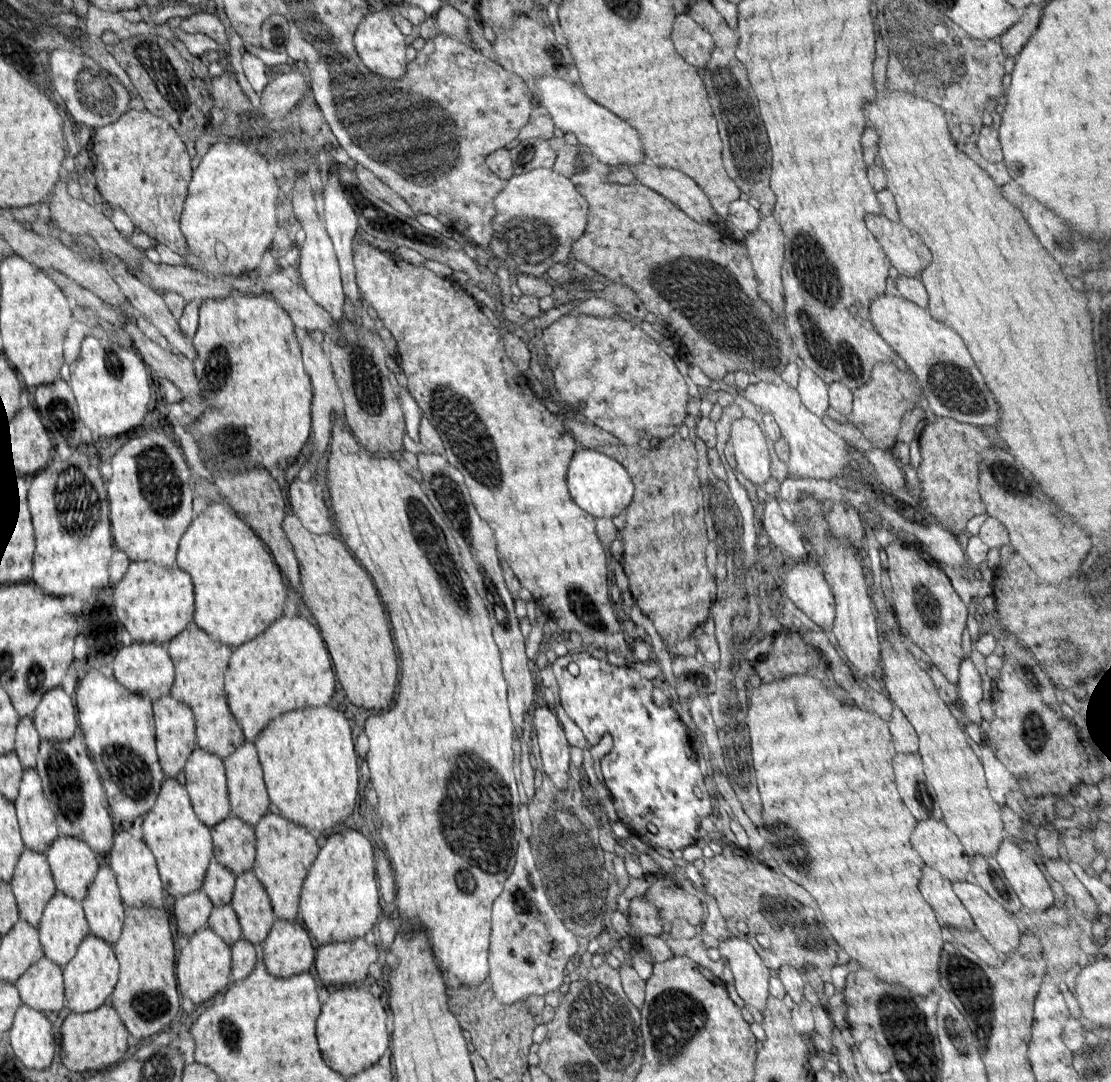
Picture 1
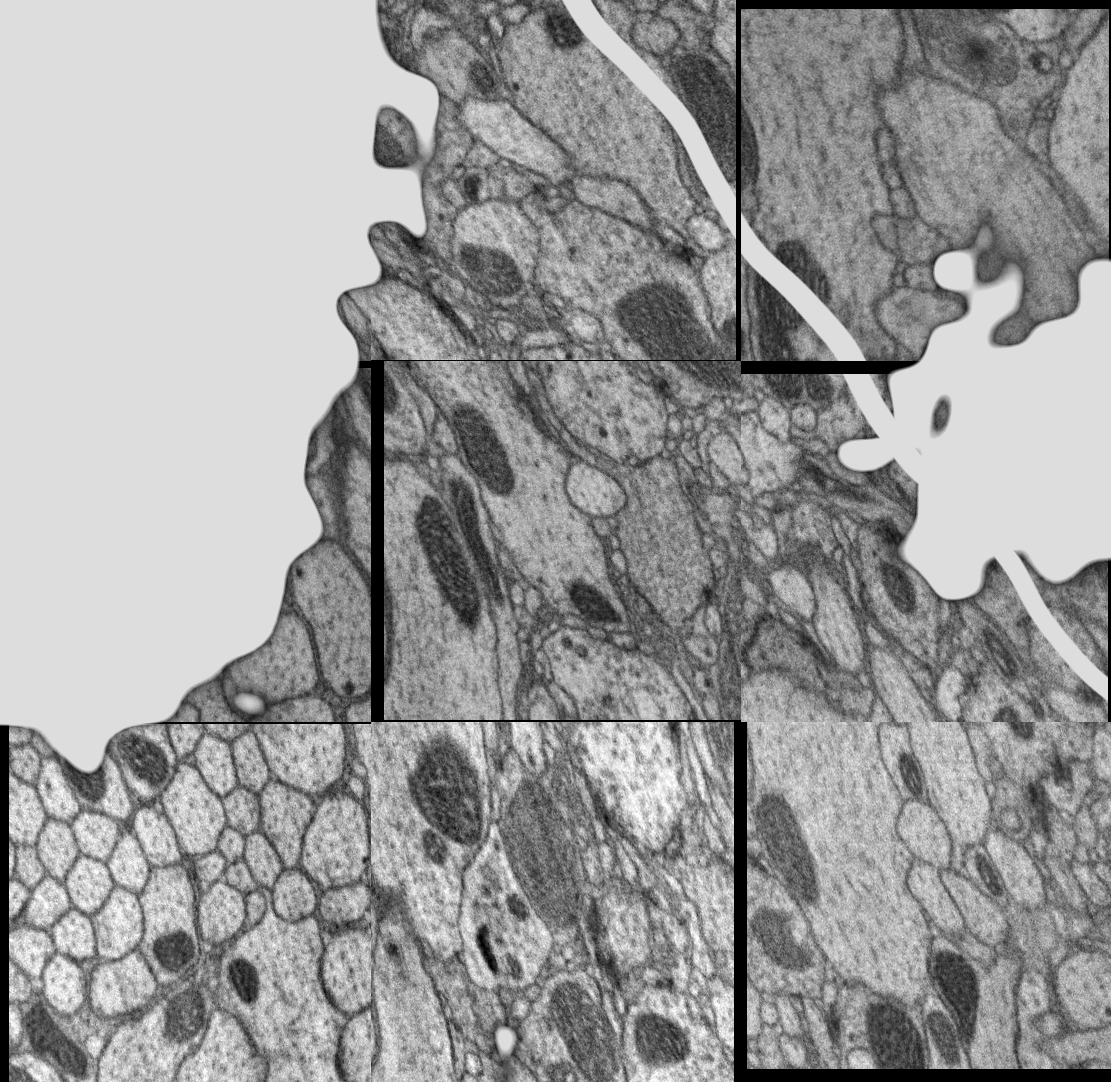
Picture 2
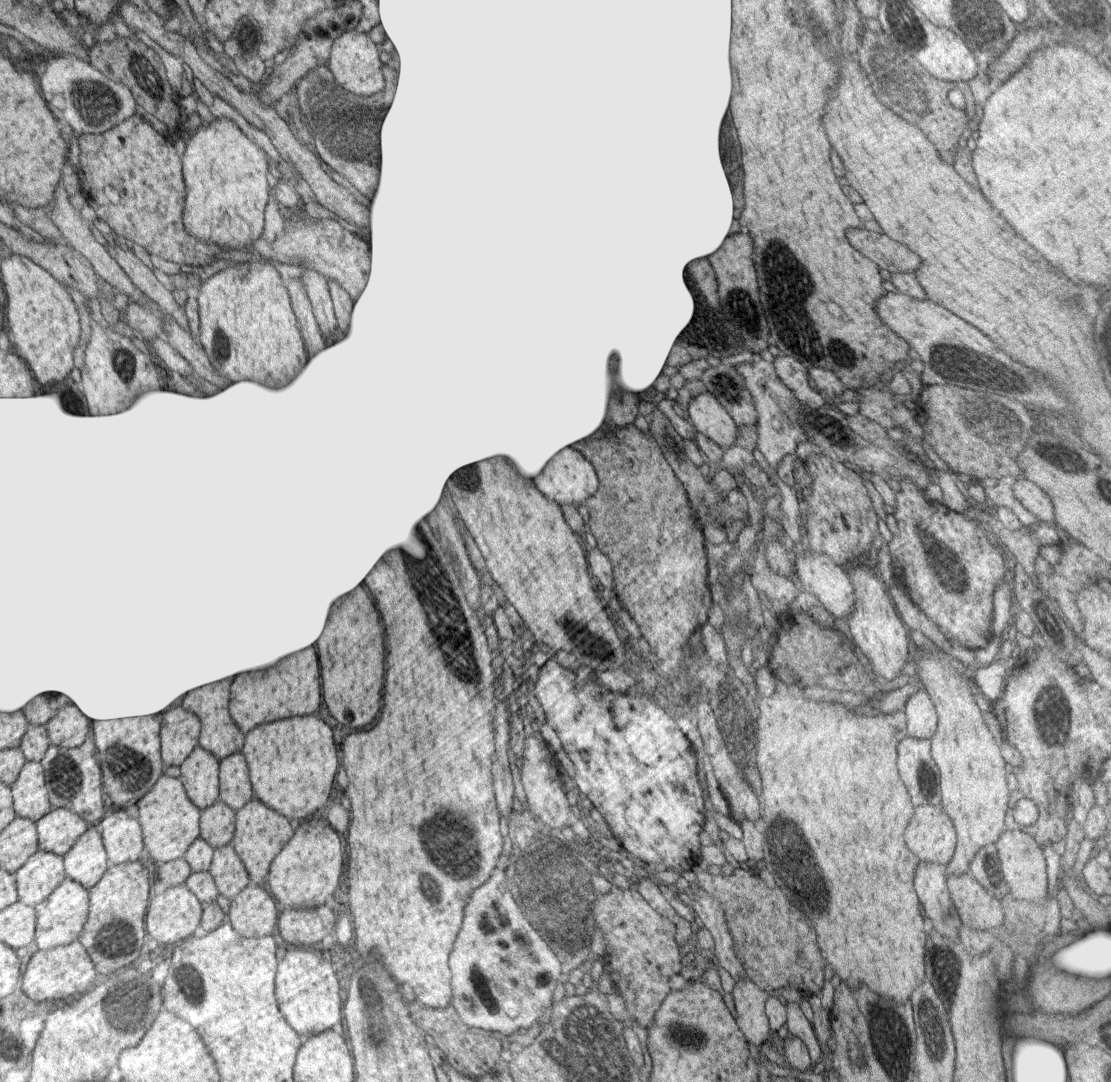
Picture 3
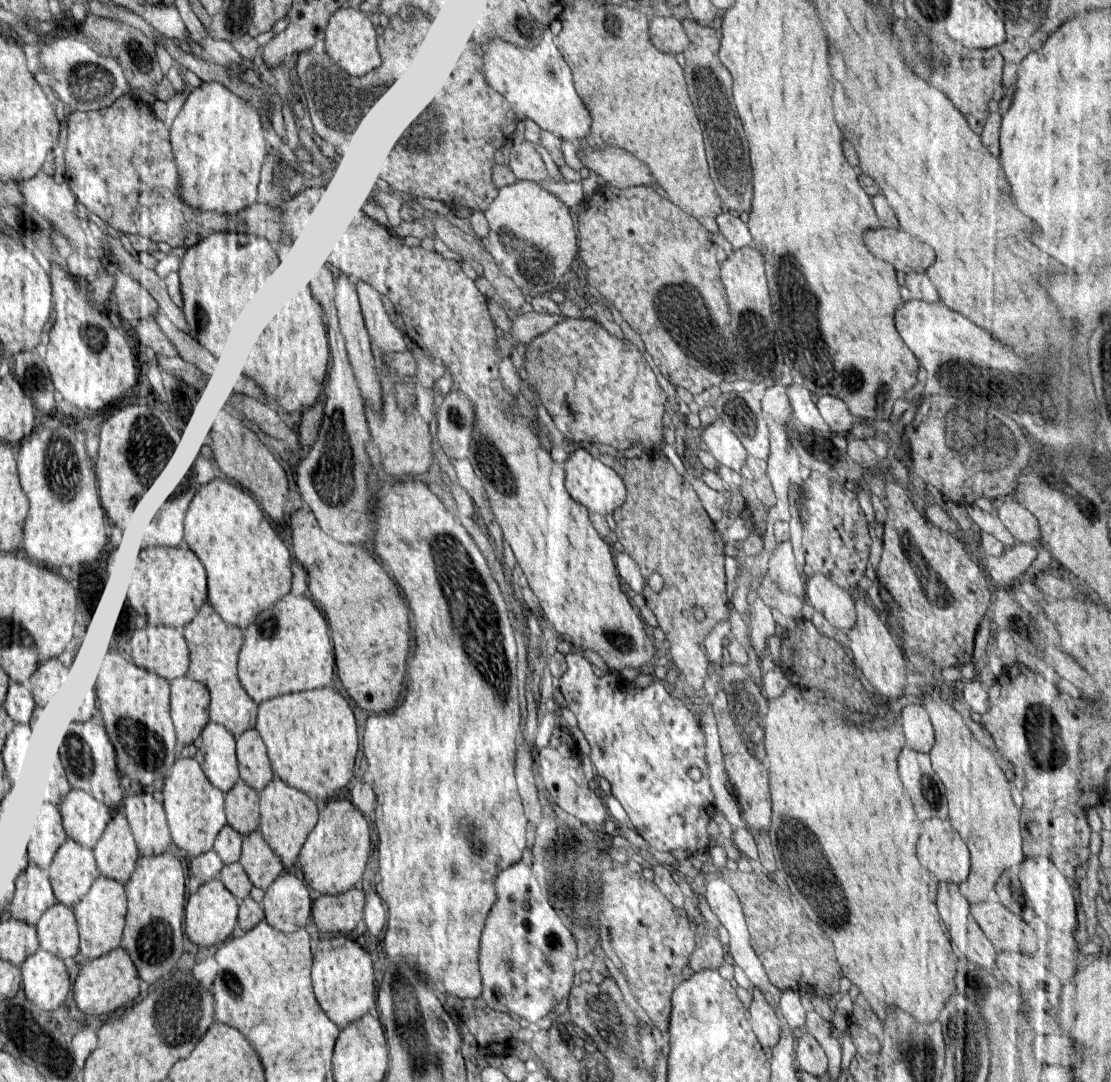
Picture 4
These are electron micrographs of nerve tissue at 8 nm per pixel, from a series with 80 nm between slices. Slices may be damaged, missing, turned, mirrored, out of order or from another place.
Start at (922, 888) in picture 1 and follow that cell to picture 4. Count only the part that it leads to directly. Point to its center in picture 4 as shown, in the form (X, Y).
(955, 910)

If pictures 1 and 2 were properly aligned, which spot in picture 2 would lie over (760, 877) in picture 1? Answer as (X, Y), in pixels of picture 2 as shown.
(755, 883)

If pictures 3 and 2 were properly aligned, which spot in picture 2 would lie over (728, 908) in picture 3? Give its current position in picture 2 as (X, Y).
(705, 906)

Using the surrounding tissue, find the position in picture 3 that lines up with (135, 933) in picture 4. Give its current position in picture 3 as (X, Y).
(94, 921)

